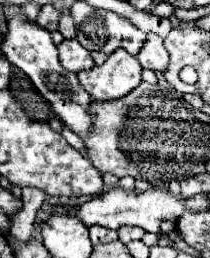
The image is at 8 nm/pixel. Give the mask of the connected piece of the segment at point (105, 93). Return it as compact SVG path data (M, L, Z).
M115 50L101 66L93 66L77 76L93 100L113 100L139 86L141 64L129 52Z

